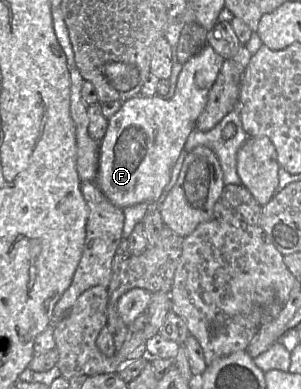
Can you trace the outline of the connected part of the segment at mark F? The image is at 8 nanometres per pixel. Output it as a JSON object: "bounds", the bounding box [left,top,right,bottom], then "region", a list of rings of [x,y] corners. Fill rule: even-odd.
{"bounds":[96,45,224,209],"region":[[[210,45],[204,46],[182,65],[172,98],[166,100],[157,95],[138,95],[123,102],[120,110],[108,120],[108,127],[99,147],[96,183],[114,206],[123,209],[140,203],[161,204],[162,194],[171,178],[171,170],[189,134],[196,128],[196,121],[205,107],[208,93],[224,60]]]}

